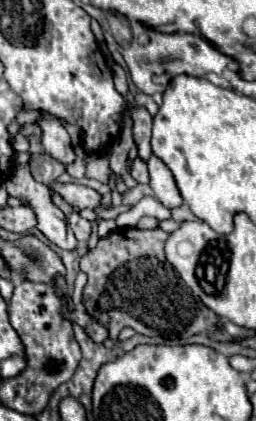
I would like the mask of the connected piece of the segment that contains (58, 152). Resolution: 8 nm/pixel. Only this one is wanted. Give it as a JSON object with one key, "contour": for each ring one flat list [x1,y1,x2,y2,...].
{"contour":[[44,117,36,125,42,129,40,141,42,141,44,151,52,155,54,159,70,165,74,161,74,151,72,151,70,135,66,127,58,119,52,119,52,117]]}

